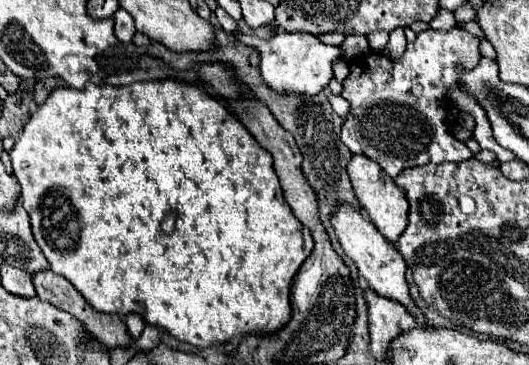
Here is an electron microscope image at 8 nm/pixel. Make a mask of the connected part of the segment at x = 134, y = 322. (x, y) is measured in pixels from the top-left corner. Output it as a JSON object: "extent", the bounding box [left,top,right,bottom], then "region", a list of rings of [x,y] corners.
{"extent":[124,314,144,338],"region":[[[128,314],[126,318],[124,318],[124,322],[126,322],[126,328],[128,328],[128,334],[130,334],[130,338],[138,338],[140,336],[140,332],[144,330],[144,320],[140,320],[140,316],[138,314]]]}

